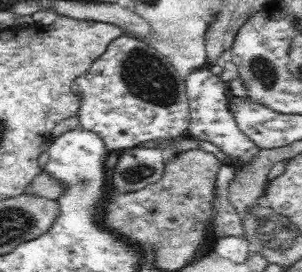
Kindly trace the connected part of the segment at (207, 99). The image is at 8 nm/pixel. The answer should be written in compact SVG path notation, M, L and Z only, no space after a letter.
M209 65L202 69L192 71L184 78L186 95L188 95L191 109L190 125L187 135L196 137L199 140L206 140L219 146L221 151L229 158L229 164L236 169L254 160L254 156L260 152L261 148L252 142L236 125L236 120L229 110L229 102L232 94L220 77L214 76Z

